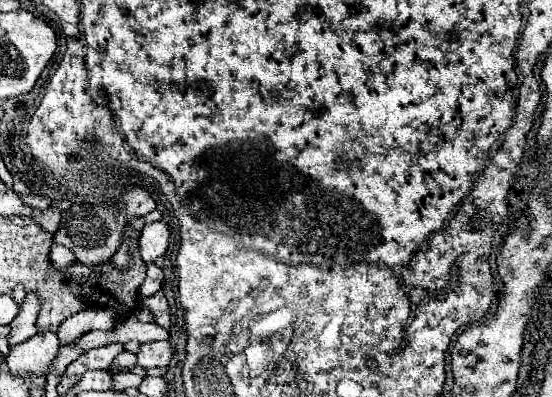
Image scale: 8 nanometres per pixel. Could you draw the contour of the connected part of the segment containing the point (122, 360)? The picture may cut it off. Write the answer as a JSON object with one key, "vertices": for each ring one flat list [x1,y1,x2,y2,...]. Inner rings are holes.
{"vertices":[[124,350,122,354,118,354,118,356,116,356,116,360,112,362,112,366,110,366,110,368,114,368,114,366,116,366,116,368,130,368,130,366,134,366,134,364,136,364,136,356]]}

